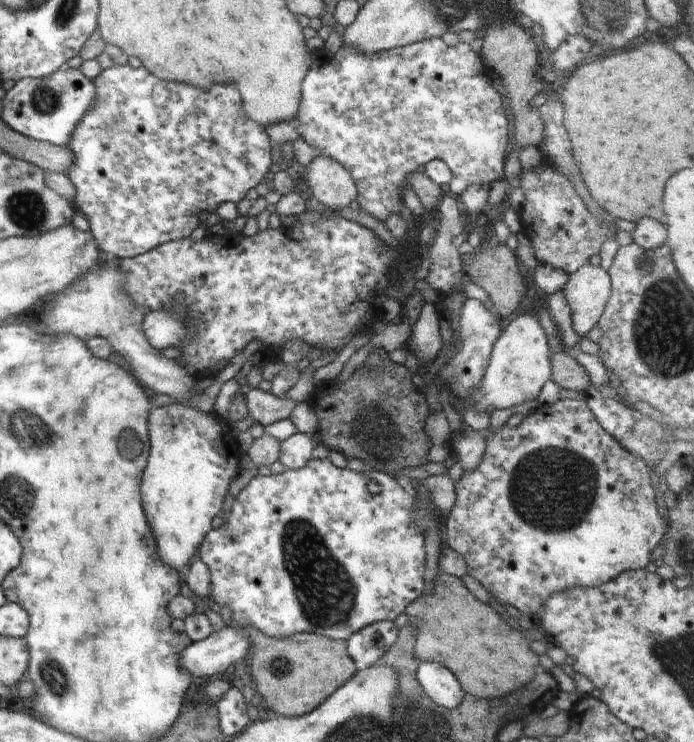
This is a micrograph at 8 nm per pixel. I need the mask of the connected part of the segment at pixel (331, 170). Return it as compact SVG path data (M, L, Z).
M319 155L308 166L308 184L315 198L337 213L357 198L353 176L333 158Z

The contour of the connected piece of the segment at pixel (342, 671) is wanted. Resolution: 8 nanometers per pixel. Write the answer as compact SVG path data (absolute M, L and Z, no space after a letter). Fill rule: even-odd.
M254 627L246 629L245 633L252 641L250 670L255 676L255 689L266 698L270 710L283 717L308 714L346 684L359 669L348 654L345 641L316 633L296 633L290 638L273 639Z

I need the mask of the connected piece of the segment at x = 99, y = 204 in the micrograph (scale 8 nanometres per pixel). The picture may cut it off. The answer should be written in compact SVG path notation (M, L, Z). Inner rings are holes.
M114 64L110 68L102 69L97 77L91 79L95 86L95 101L92 101L91 109L83 116L79 125L75 126L70 140L66 147L74 156L72 164L65 172L66 176L72 181L75 190L75 208L90 223L90 232L97 240L99 249L105 257L114 259L125 259L147 253L156 248L159 244L170 241L189 238L190 234L200 227L198 219L216 211L222 202L234 202L237 204L248 194L248 190L264 182L264 178L272 166L273 145L266 129L247 117L242 106L241 94L238 94L236 86L232 84L210 85L206 90L186 83L180 84L174 81L163 81L154 76L144 66L138 68L129 64Z

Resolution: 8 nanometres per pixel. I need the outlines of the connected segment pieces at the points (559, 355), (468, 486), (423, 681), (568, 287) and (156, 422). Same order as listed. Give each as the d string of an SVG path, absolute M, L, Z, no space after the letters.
M567 350L551 353L551 380L562 388L584 392L590 385L590 377L586 369Z
M585 398L582 399L559 399L556 403L542 403L540 404L533 412L526 415L524 420L520 422L515 427L508 427L505 423L498 427L493 433L490 433L485 438L485 451L483 457L481 458L480 464L473 468L472 470L464 470L459 480L456 480L454 483L455 486L455 503L452 507L452 510L446 515L445 526L444 526L444 540L446 540L448 546L451 549L454 549L464 560L466 561L468 575L473 576L489 591L491 596L496 598L498 603L508 604L508 606L513 606L517 608L521 613L528 614L530 618L534 616L535 613L538 613L542 608L547 598L558 591L566 590L568 587L595 587L600 583L607 583L609 580L615 579L620 573L624 571L631 571L636 569L646 569L646 566L650 564L650 556L652 551L658 543L663 542L666 536L668 519L666 516L663 516L658 511L658 505L656 505L656 495L653 483L653 476L649 472L647 464L635 454L632 454L630 451L627 451L611 434L608 434L607 430L603 429L603 426L600 426L600 423L596 420L596 417L592 414L590 407L587 405Z
M436 661L421 662L415 673L424 692L437 705L451 709L463 700L462 688L456 676L448 668L436 664Z
M589 262L569 274L563 293L571 310L573 329L580 338L597 325L611 295L609 272Z
M173 404L156 407L150 414L150 458L142 476L142 504L150 524L150 530L156 539L157 555L161 561L174 570L182 570L192 564L194 554L198 552L204 537L212 530L222 511L224 498L228 494L230 482L240 472L240 460L243 452L237 440L235 430L229 421L220 418L216 413Z

